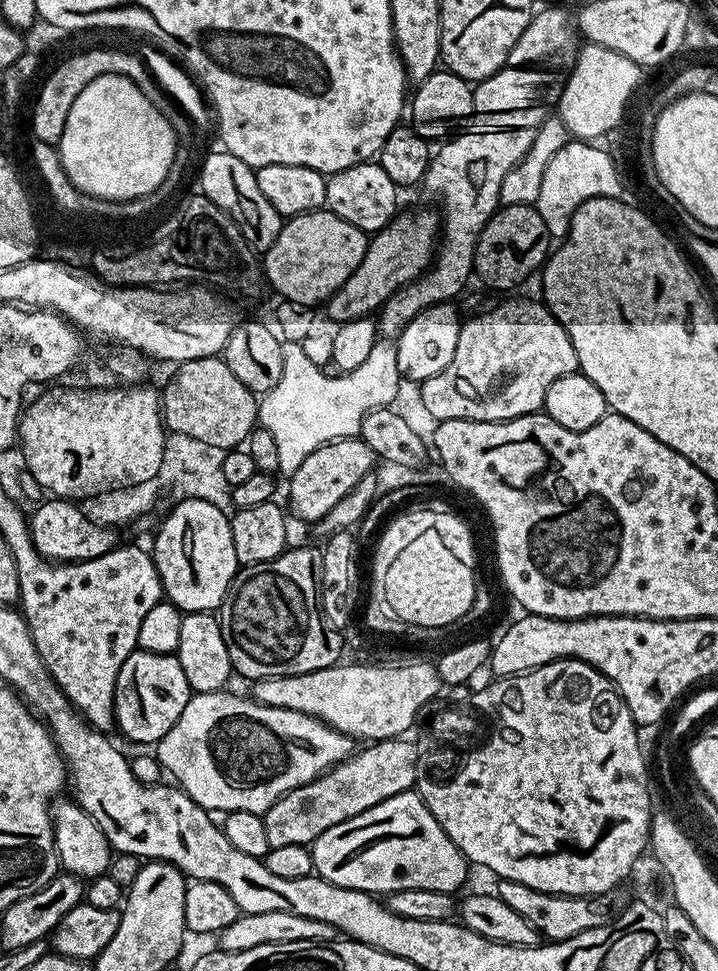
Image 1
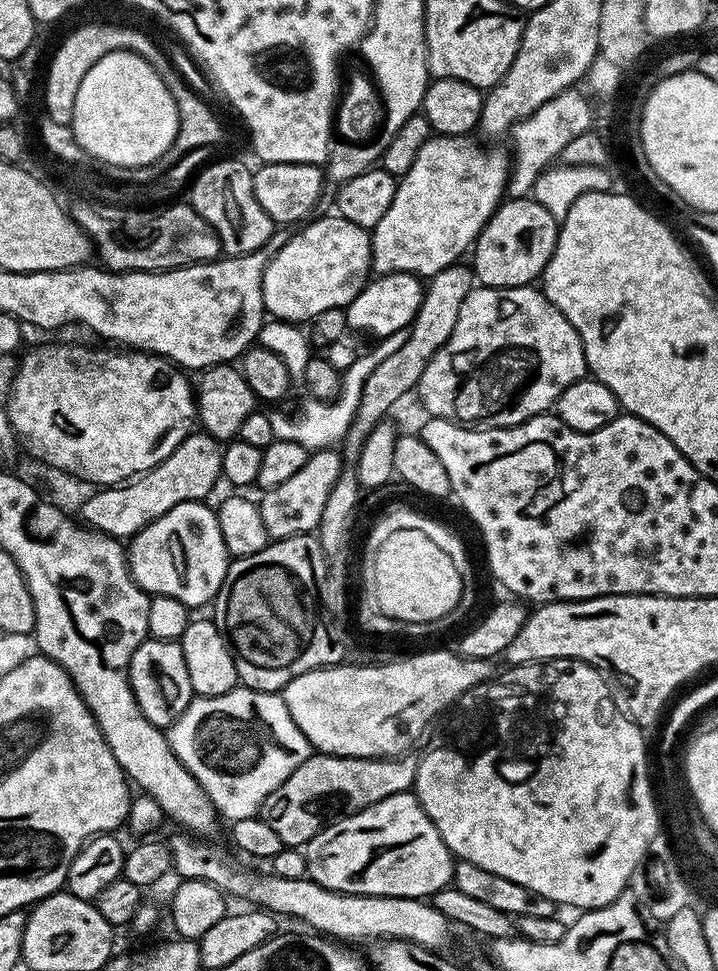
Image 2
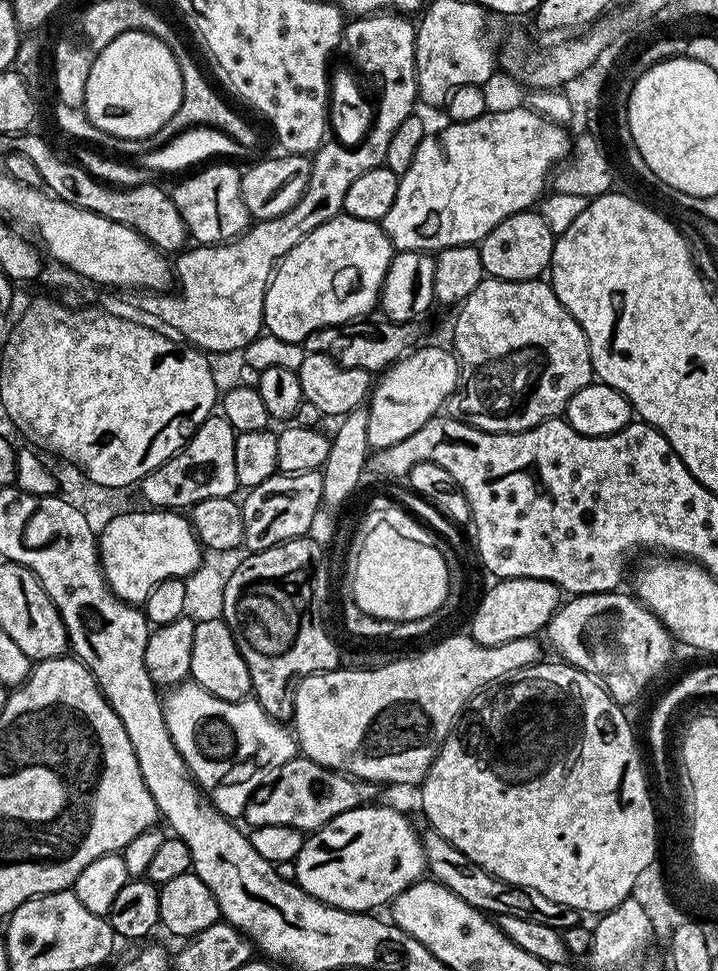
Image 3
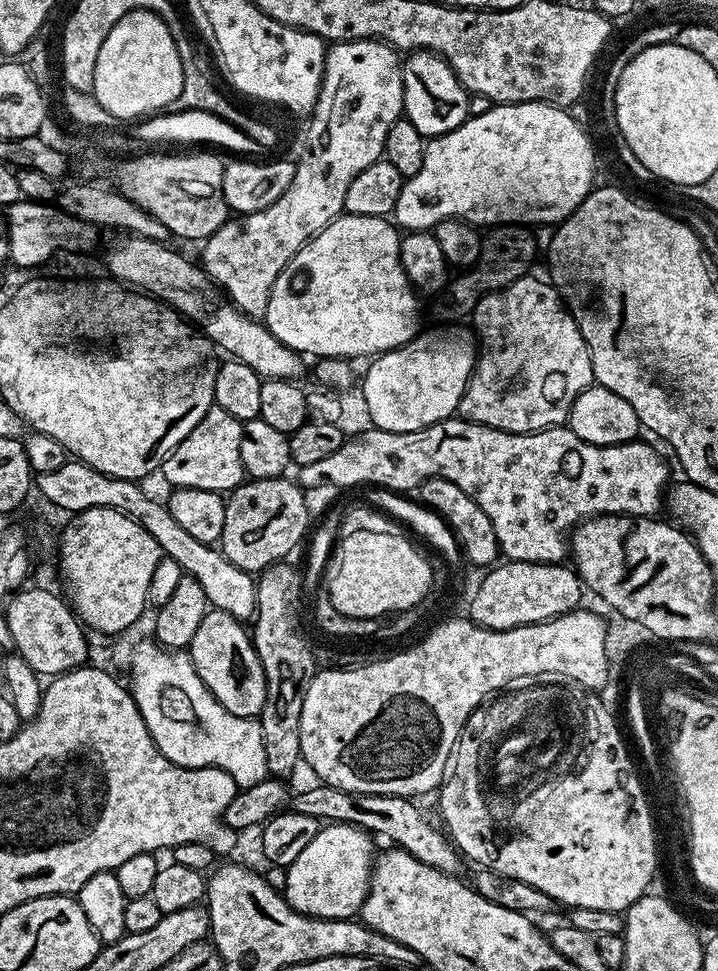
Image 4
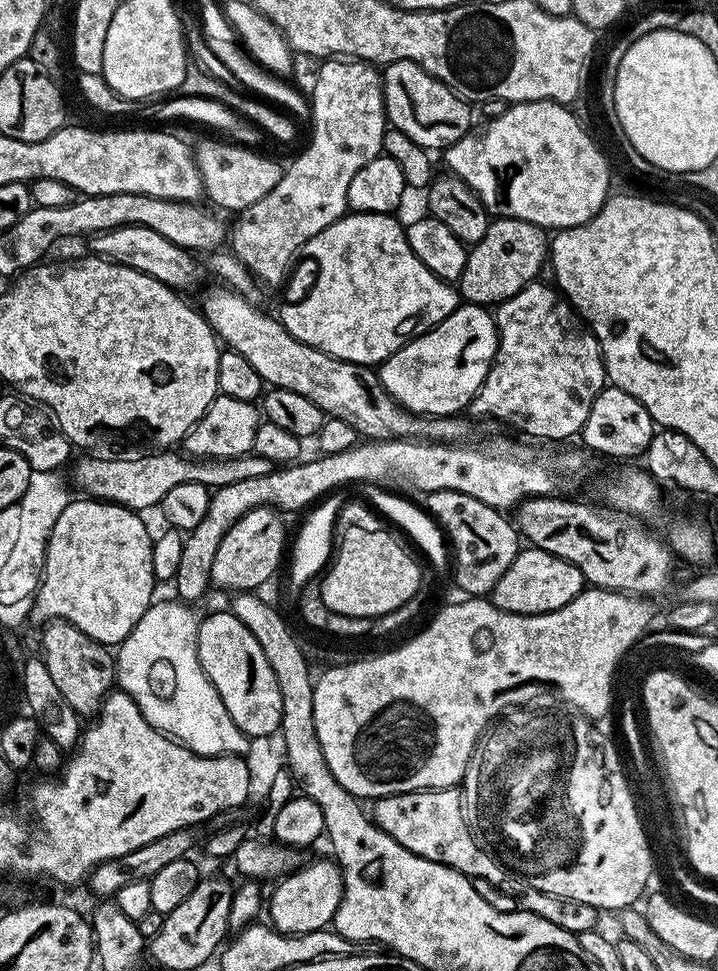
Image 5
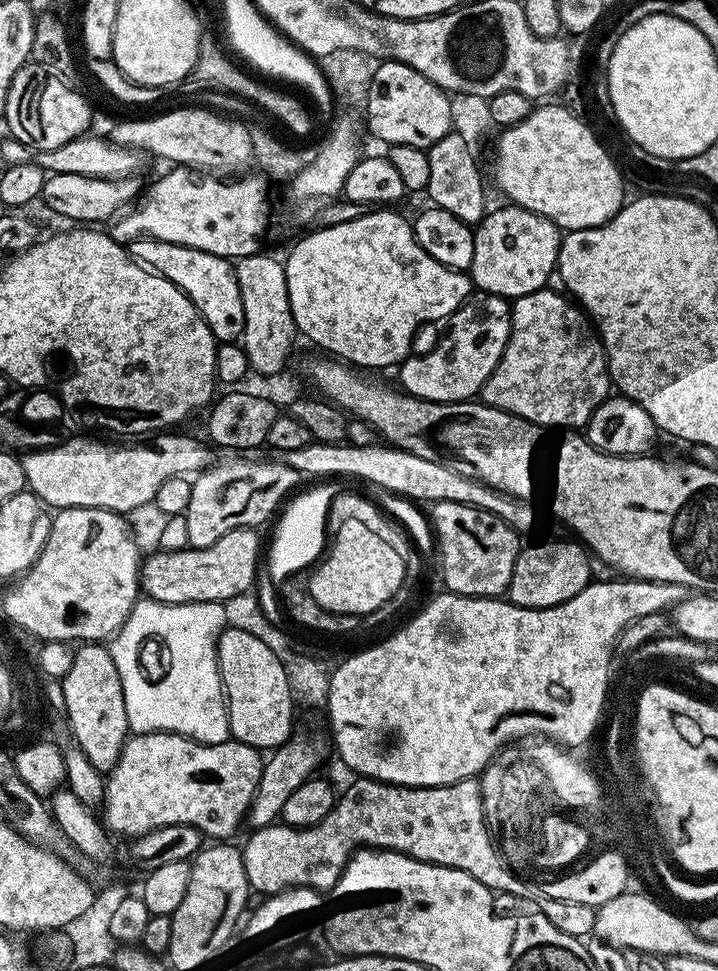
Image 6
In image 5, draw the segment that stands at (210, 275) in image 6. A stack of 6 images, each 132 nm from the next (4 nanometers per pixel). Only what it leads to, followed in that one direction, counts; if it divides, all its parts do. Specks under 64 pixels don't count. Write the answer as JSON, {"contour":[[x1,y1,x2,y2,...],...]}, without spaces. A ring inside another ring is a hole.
{"contour":[[131,224,114,230,99,232,91,237,91,251,104,260,112,260,115,264,124,264,148,276,153,276,168,288,185,290,192,288,202,277,201,261,189,249,180,248,174,242,162,238,162,234,150,230,146,226],[192,256,195,256,192,257]]}

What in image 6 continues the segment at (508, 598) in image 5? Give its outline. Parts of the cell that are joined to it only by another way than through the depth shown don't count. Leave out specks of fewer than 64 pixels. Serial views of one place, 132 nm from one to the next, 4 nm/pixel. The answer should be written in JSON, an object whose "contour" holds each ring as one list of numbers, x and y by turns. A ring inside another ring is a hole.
{"contour":[[575,539,572,540,548,540,545,544,532,544,529,548,528,545,521,547,518,558,514,562,514,574,508,583,507,599,523,608,557,608,562,602,574,598,574,594,581,592,593,579,593,561,585,545]]}

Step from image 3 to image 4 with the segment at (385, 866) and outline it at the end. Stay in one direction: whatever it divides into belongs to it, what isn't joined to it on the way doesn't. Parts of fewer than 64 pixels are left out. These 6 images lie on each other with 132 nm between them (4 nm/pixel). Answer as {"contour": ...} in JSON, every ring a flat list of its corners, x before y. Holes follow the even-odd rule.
{"contour":[[329,823,306,845,306,850,294,858,287,868,282,891,288,904,307,916,323,920,350,920,359,913,372,884,373,837,353,824]]}

